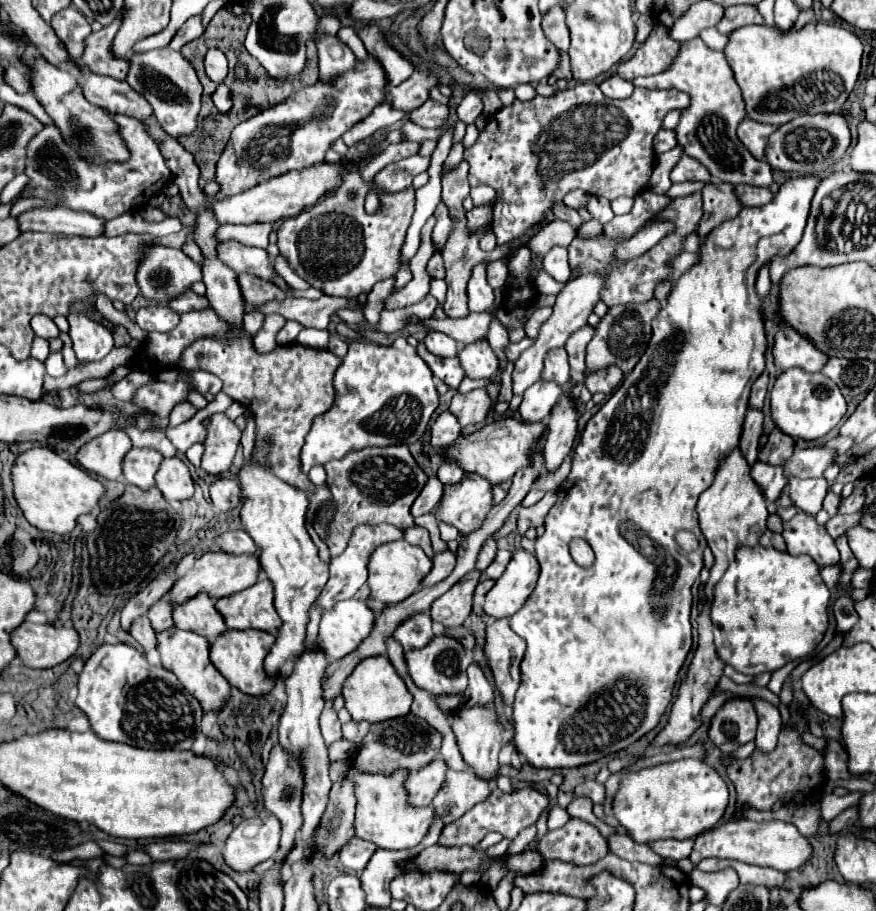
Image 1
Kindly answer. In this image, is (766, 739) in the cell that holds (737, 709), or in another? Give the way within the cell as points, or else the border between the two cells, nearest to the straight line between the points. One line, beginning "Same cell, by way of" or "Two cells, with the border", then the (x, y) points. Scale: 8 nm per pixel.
Two cells, with the border (750, 699), (754, 703), (754, 708), (756, 709), (759, 720), (757, 734), (754, 740)

